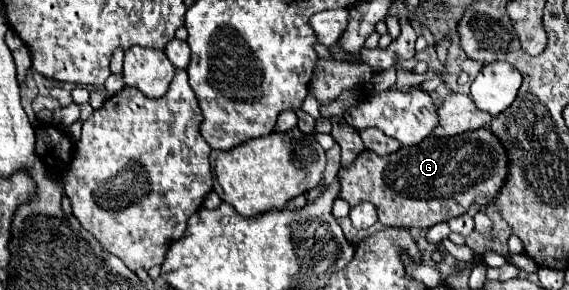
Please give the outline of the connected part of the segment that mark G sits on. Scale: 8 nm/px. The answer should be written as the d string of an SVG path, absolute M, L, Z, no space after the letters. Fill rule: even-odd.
M477 128L469 130L465 134L457 136L429 136L419 146L401 146L397 152L387 156L377 156L371 150L363 150L353 164L339 168L339 192L337 198L345 200L351 208L359 202L371 202L375 204L379 212L379 222L383 226L415 226L415 228L431 228L439 222L449 222L455 216L461 216L467 212L471 204L479 204L485 208L491 204L503 184L509 176L509 158L505 146L495 138L495 134L489 128Z

